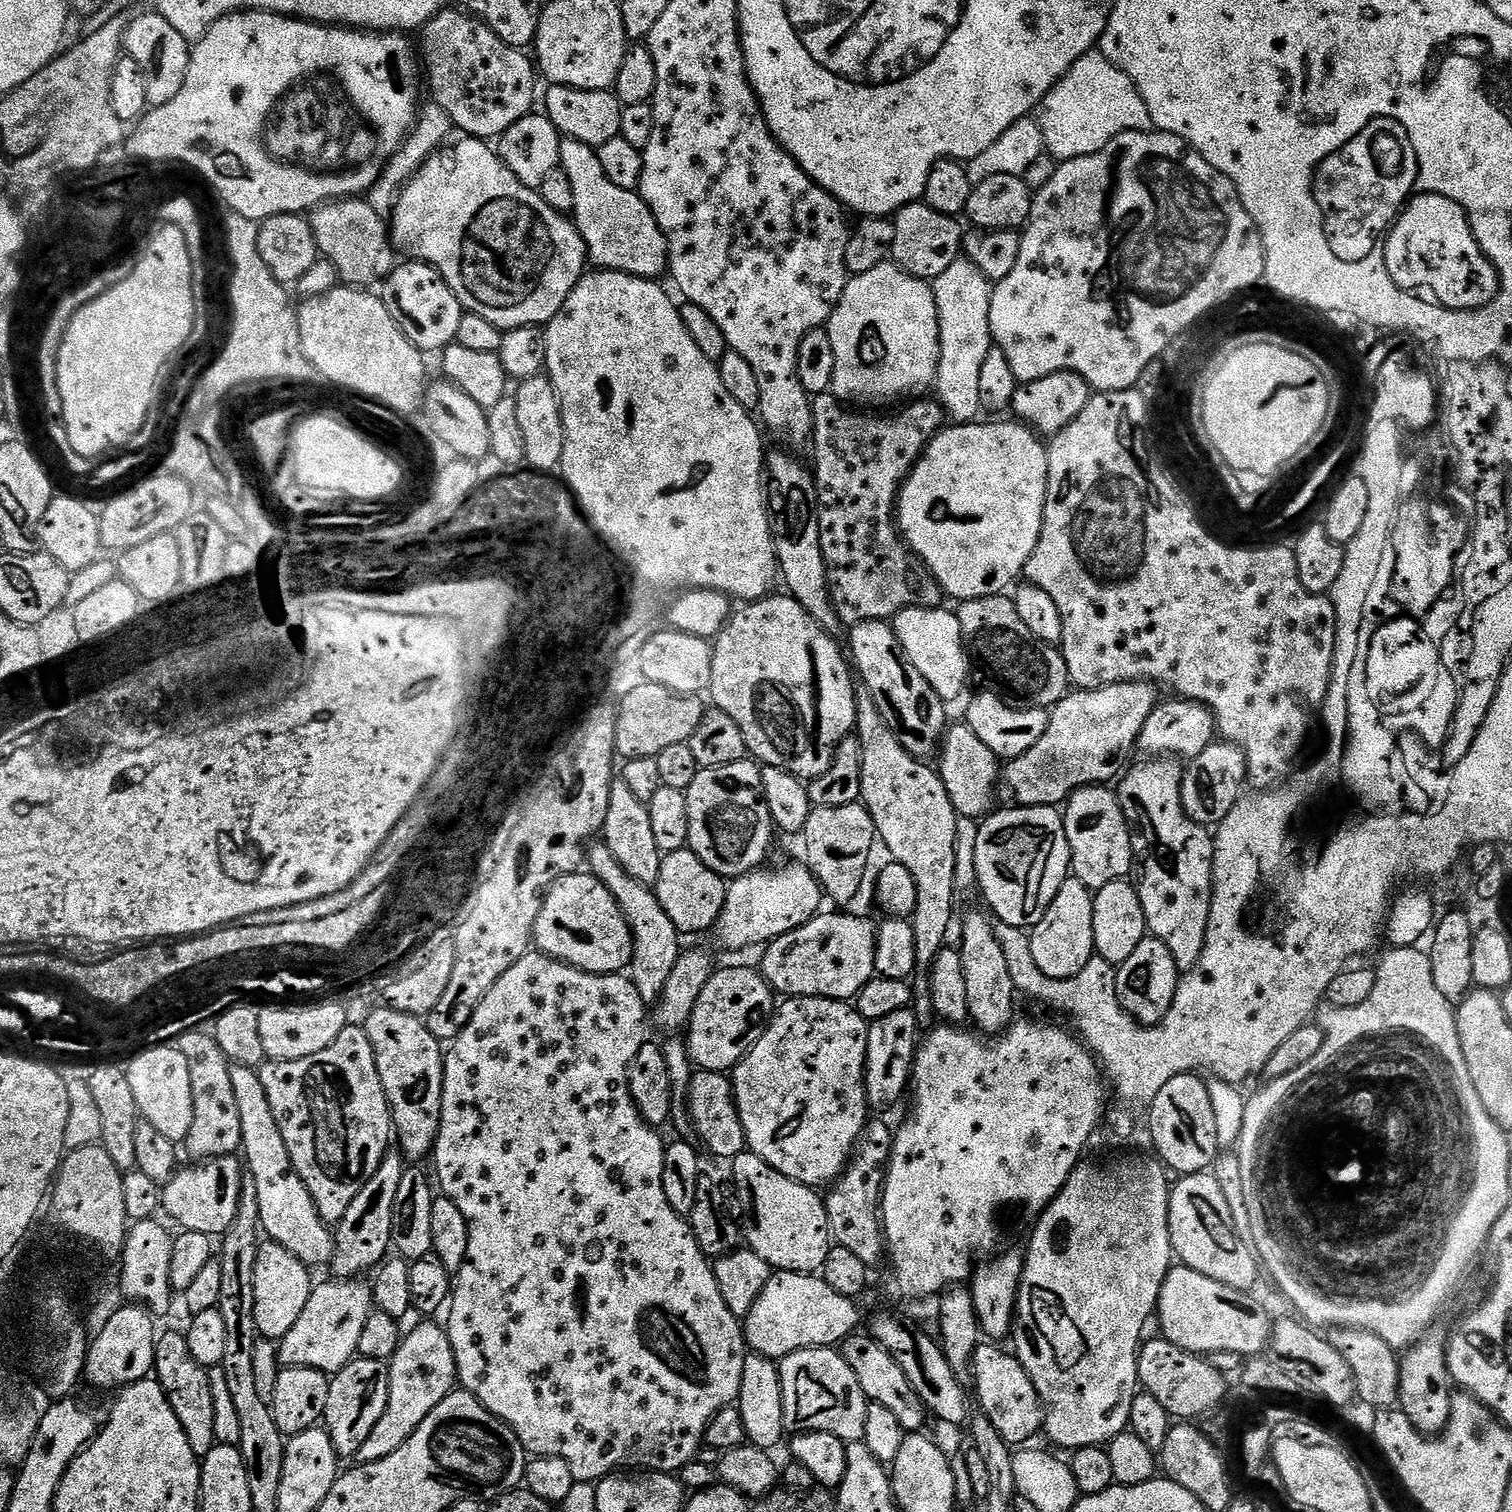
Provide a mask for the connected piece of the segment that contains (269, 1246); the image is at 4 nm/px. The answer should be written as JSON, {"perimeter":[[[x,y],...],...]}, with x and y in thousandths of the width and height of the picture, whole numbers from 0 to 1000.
{"perimeter":[[[179,821],[173,822],[168,835],[168,874],[174,886],[185,888],[194,878],[205,858],[208,846],[204,837],[200,835],[192,827]]]}

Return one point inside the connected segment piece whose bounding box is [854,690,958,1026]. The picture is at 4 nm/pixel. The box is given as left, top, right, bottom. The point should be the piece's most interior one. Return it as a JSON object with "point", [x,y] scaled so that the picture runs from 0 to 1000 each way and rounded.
{"point":[604,541]}

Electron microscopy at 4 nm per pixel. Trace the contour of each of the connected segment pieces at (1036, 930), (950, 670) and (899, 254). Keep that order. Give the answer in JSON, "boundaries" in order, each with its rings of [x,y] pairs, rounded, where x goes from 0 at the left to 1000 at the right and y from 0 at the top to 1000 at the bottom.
{"boundaries":[[[[707,579],[700,586],[700,591],[697,591],[697,597],[694,597],[692,604],[681,614],[680,625],[689,644],[694,647],[710,647],[721,636],[725,629],[723,592],[723,588],[719,587],[712,579]]],[[[624,401],[621,402],[600,402],[591,407],[589,412],[590,416],[593,418],[593,421],[599,433],[599,435],[602,435],[604,443],[607,443],[607,446],[610,446],[610,448],[612,448],[612,451],[615,451],[615,454],[620,458],[622,463],[629,464],[629,463],[632,463],[637,459],[638,454],[640,452],[642,435],[638,431],[636,414],[634,411],[632,404],[628,403],[626,405],[626,402]]],[[[610,134],[600,135],[591,141],[591,163],[589,171],[597,180],[614,187],[620,184],[623,179],[626,179],[631,173],[636,171],[638,163],[638,151],[635,151],[636,146],[632,143],[620,142]]]]}

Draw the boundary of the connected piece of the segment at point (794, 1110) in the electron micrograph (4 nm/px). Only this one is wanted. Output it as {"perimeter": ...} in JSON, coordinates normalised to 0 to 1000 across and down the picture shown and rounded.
{"perimeter":[[[525,659],[519,661],[518,663],[519,665],[517,667],[515,665],[513,667],[511,675],[509,676],[507,681],[504,684],[504,687],[501,687],[501,689],[499,689],[499,692],[490,700],[489,704],[483,707],[483,714],[484,720],[487,724],[488,737],[491,739],[491,745],[495,753],[496,761],[501,766],[506,767],[512,774],[520,776],[520,779],[522,779],[528,783],[532,783],[534,786],[542,787],[550,784],[556,778],[556,775],[560,772],[562,767],[565,764],[565,760],[568,757],[571,752],[571,745],[573,745],[575,740],[575,733],[573,726],[573,721],[571,720],[571,706],[573,705],[573,694],[574,694],[575,675],[571,675],[570,671],[567,669],[563,663],[558,661],[550,661],[543,659]]]}

